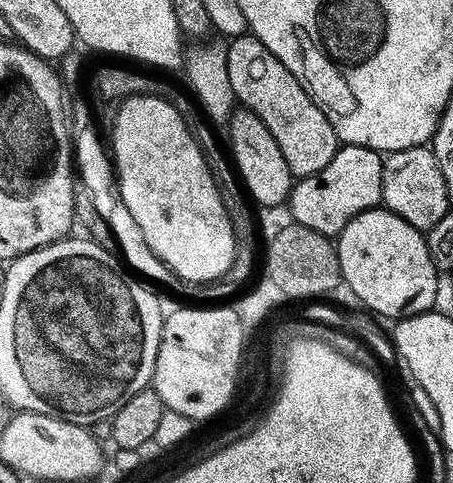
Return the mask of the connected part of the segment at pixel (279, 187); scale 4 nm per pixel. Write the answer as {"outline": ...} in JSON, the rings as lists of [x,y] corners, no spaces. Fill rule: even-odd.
{"outline":[[[238,108],[230,118],[228,129],[228,150],[232,155],[232,165],[247,195],[262,206],[278,206],[281,202],[283,205],[294,189],[296,176],[288,168],[284,152],[280,152],[276,140],[272,140],[272,132],[264,128],[264,120],[260,120],[251,110]]]}

